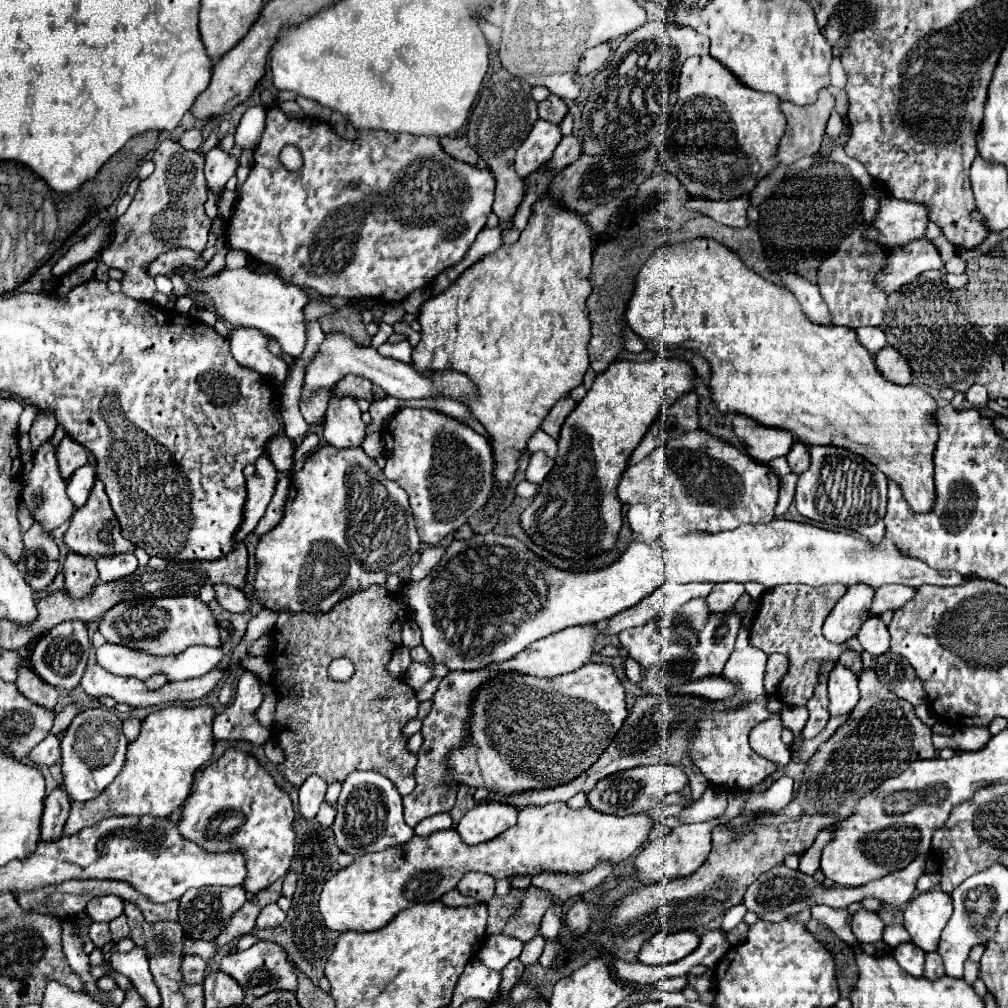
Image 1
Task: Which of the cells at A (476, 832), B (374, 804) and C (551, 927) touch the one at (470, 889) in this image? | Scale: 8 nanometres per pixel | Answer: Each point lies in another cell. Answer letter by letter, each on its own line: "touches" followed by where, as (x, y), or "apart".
A: apart
B: apart
C: apart

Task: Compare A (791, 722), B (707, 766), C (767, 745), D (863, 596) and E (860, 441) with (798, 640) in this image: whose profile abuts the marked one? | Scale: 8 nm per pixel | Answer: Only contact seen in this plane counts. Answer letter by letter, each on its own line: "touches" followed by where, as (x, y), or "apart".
A: touches (794, 706)
B: touches (755, 646)
C: touches (779, 699)
D: touches (825, 620)
E: apart

